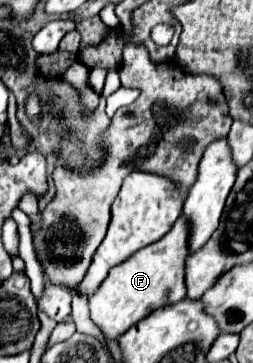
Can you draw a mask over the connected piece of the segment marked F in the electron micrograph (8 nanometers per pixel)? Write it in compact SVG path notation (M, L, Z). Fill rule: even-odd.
M181 215L167 235L143 247L141 251L133 253L127 261L123 261L123 265L117 265L109 271L107 279L99 285L99 289L89 299L93 323L109 339L115 339L135 323L145 319L153 309L185 299L187 295L185 261L191 255L187 249L189 249L189 225L187 219Z

